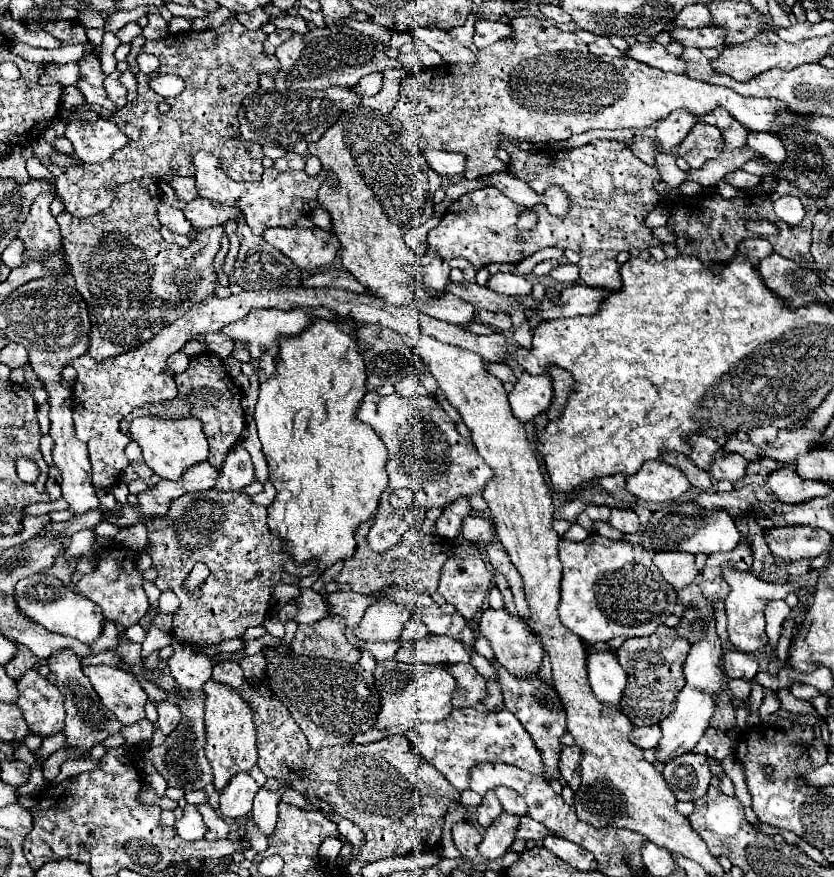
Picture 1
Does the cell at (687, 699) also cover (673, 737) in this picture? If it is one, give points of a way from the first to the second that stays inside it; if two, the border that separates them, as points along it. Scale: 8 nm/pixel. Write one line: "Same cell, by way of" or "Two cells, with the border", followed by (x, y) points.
Same cell, by way of (683, 718)

